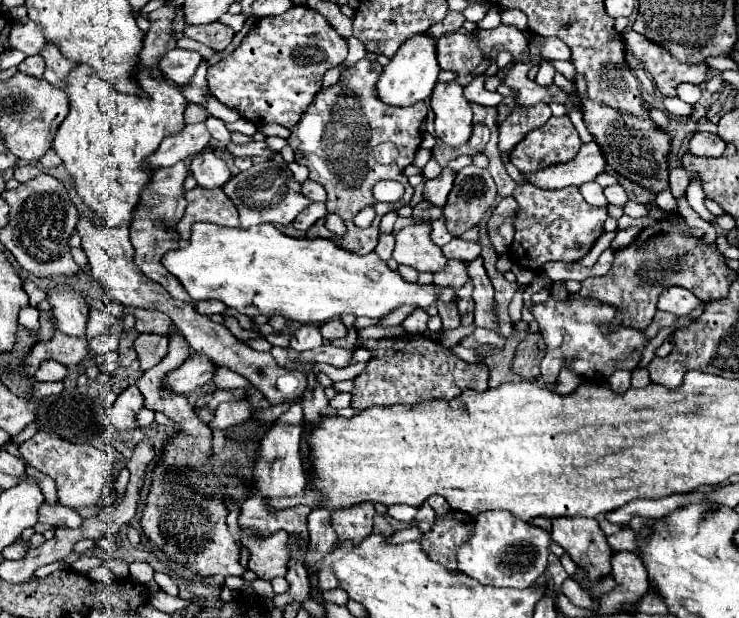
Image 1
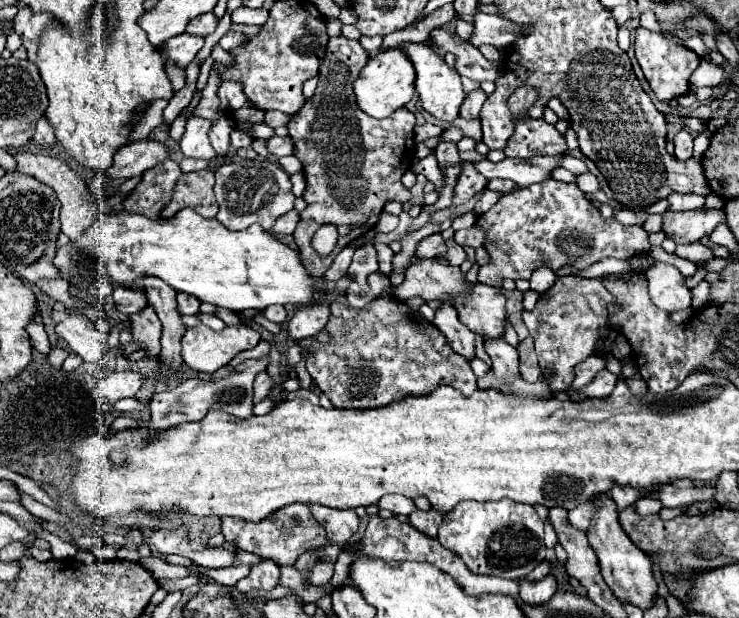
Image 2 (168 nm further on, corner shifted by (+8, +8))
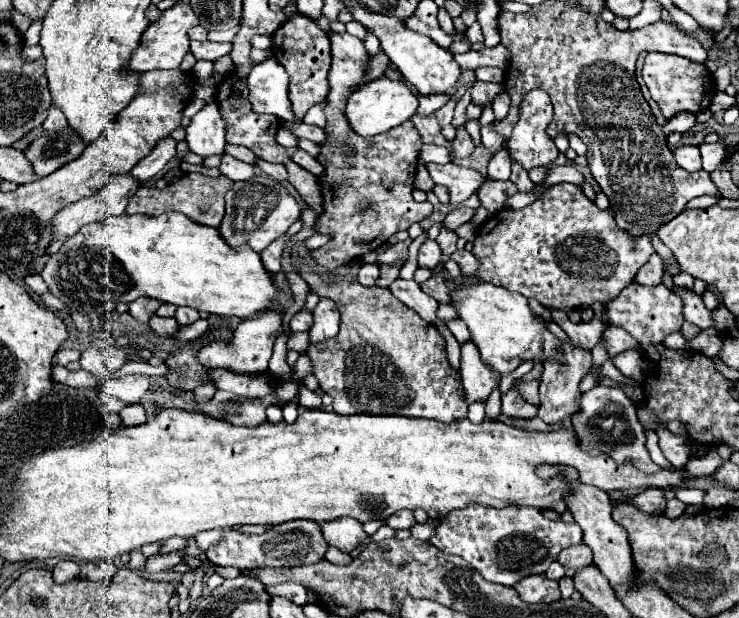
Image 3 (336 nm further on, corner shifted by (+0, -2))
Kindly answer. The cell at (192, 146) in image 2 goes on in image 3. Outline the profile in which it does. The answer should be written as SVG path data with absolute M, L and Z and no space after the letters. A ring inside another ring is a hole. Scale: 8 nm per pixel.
M208 103L192 117L190 125L186 127L186 141L190 151L200 157L224 155L224 131L226 125L220 117L218 103Z

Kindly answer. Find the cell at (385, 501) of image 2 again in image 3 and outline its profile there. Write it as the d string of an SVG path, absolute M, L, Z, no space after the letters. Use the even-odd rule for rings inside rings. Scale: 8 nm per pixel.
M398 511L386 519L386 523L394 529L412 529L416 525L412 511Z

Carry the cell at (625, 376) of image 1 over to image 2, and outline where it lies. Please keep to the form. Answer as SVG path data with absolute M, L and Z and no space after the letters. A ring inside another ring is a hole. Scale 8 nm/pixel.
M602 369L588 385L584 385L584 387L580 387L580 389L570 389L568 395L570 395L570 399L574 399L574 401L582 401L582 399L588 399L588 397L604 399L604 397L612 395L612 389L616 387L616 381L618 381L616 375L612 375L610 371Z

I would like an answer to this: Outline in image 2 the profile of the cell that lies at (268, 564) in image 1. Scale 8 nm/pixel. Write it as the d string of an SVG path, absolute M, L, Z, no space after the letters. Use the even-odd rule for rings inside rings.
M266 559L258 565L252 565L252 571L246 579L238 581L234 587L244 593L244 591L252 591L252 589L258 589L258 591L272 591L280 581L280 571L278 571L278 565L272 561L272 559Z

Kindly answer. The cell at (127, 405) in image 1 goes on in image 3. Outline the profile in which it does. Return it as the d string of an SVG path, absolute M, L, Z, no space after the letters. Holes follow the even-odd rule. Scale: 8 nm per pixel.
M126 375L120 379L112 379L104 385L104 391L118 397L126 405L134 405L142 399L142 395L150 389L150 379L142 375Z

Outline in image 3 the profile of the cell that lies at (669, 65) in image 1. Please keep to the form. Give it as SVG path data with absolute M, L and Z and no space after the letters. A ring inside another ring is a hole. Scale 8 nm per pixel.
M648 53L644 59L644 69L642 77L650 89L652 99L658 103L660 111L664 113L666 119L674 117L676 113L690 111L698 113L708 109L714 93L716 93L716 83L712 73L706 69L704 63L694 63L690 59L678 57L678 55L668 55L668 53Z

